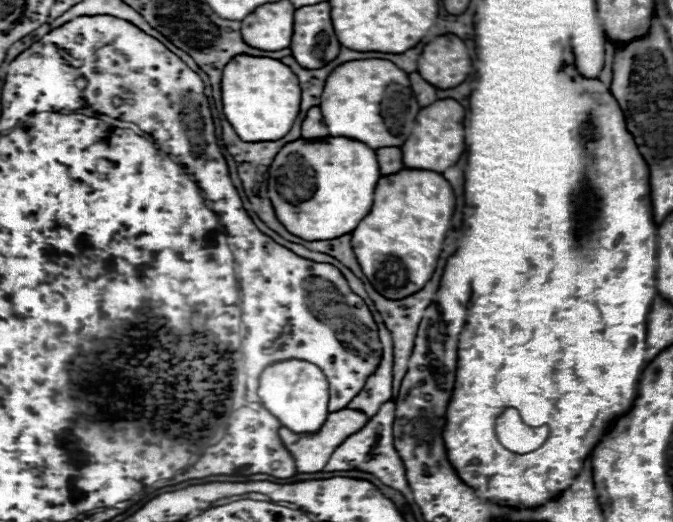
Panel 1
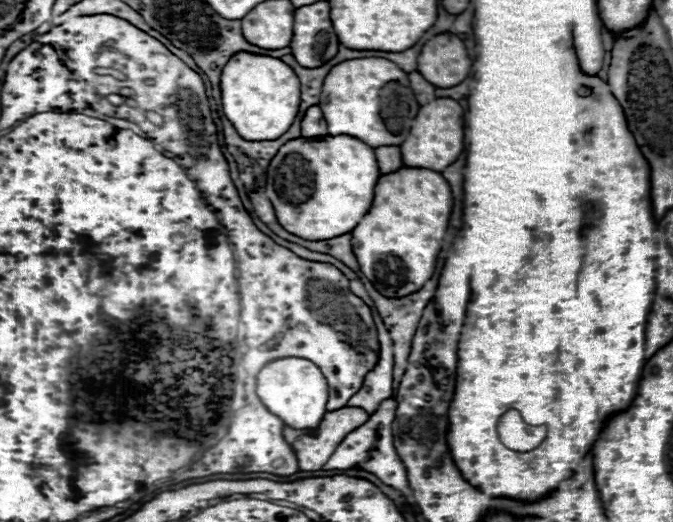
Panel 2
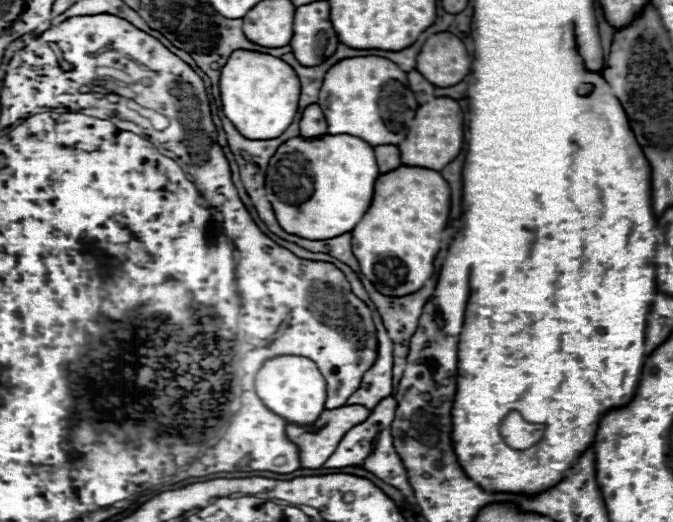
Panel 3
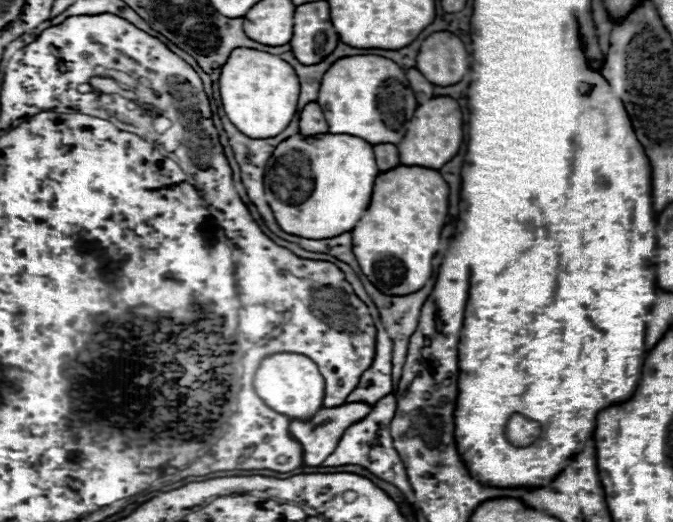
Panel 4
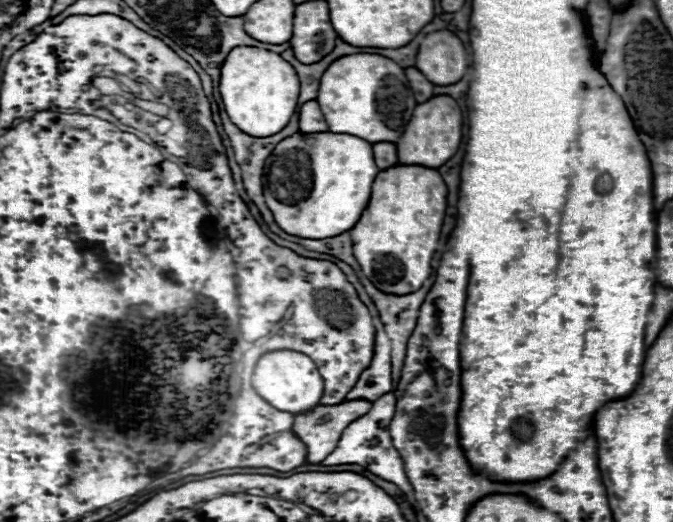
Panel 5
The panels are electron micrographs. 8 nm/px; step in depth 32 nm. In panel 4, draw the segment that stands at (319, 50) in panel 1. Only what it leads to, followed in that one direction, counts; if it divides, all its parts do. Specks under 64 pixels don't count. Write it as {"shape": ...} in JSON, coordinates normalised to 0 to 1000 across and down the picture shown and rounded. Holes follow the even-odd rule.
{"shape":[[[458,4],[440,11],[440,50],[434,69],[434,100],[440,115],[452,126],[478,119],[496,100],[502,84],[502,65],[490,42],[487,4]]]}

